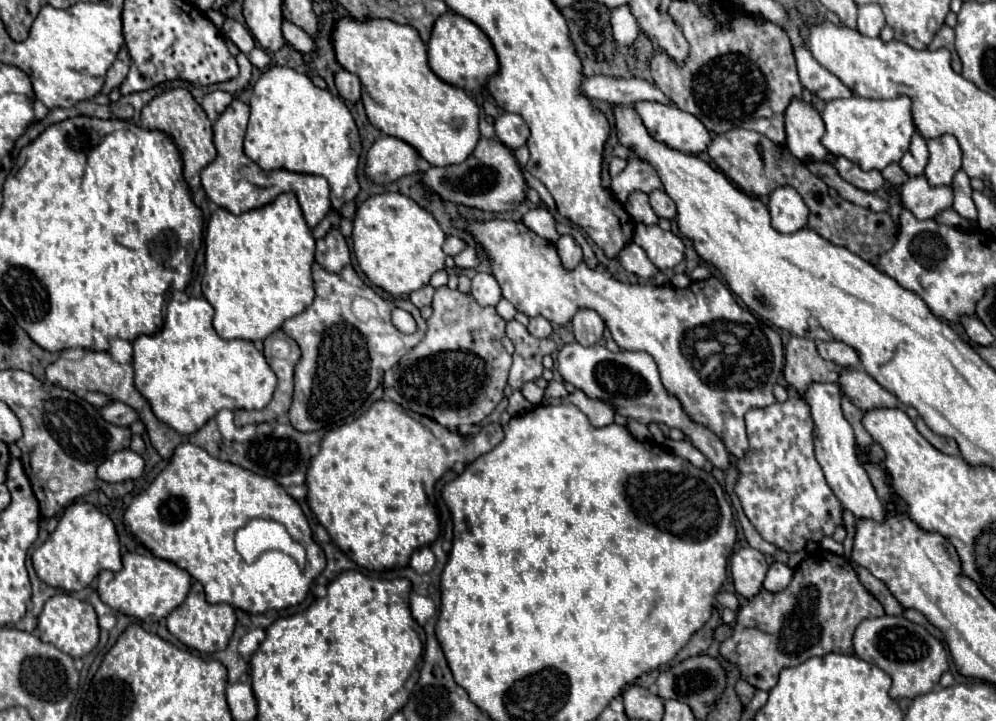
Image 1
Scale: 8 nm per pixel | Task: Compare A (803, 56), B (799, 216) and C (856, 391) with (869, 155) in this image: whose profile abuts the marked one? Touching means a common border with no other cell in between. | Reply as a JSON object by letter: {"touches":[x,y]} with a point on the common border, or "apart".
{"A":{"touches":[841,98]},"B":"apart","C":"apart"}

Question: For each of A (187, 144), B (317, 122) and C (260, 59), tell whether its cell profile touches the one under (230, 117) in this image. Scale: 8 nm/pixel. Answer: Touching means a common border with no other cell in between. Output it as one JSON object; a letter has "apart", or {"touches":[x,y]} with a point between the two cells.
{"A":{"touches":[210,161]},"B":{"touches":[281,169]},"C":"apart"}

